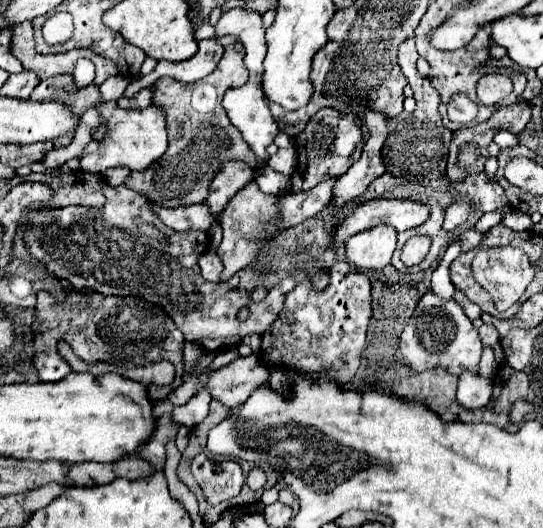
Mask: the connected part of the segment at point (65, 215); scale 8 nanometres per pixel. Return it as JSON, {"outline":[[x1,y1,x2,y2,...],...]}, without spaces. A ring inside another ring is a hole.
{"outline":[[102,184,102,194,106,196,106,204,100,208,100,214,96,216,96,222,100,222,100,226,94,226,94,208,86,208,86,206,66,206,66,208,52,208,52,210,32,210,28,212,28,224,26,224,26,234,24,234,24,244,30,252,32,258,36,258,40,264,44,264,46,272,58,280,66,280,70,282,72,288,76,290,92,290,104,296,140,296,144,300,156,302,160,304,176,322,176,326,180,328,180,332,184,334,184,338,188,342,198,342,204,350,208,352,218,352,220,348,226,346,236,346,240,344,240,340,252,332,256,334,264,334,264,330,268,330,268,326,278,318,282,306,284,306,284,298,286,294,296,286,296,276,286,278,284,282,280,282,280,286,272,288,268,292,268,296,264,298,264,302,252,302,246,290,230,290,226,284,212,284,206,282,200,276,198,270,198,256,206,250,208,246,208,234,202,230,186,230,186,232,176,232,168,226,164,226,156,214,150,208,150,202,146,198,142,198,140,194,132,192,130,188,126,188,124,184,120,186,110,186,110,184],[134,218,142,218,144,222,154,224,156,228,160,228,168,238,170,244,162,244,158,240,152,240,148,236,144,236],[240,308,248,308,248,318,244,322,238,320,238,312]]}

